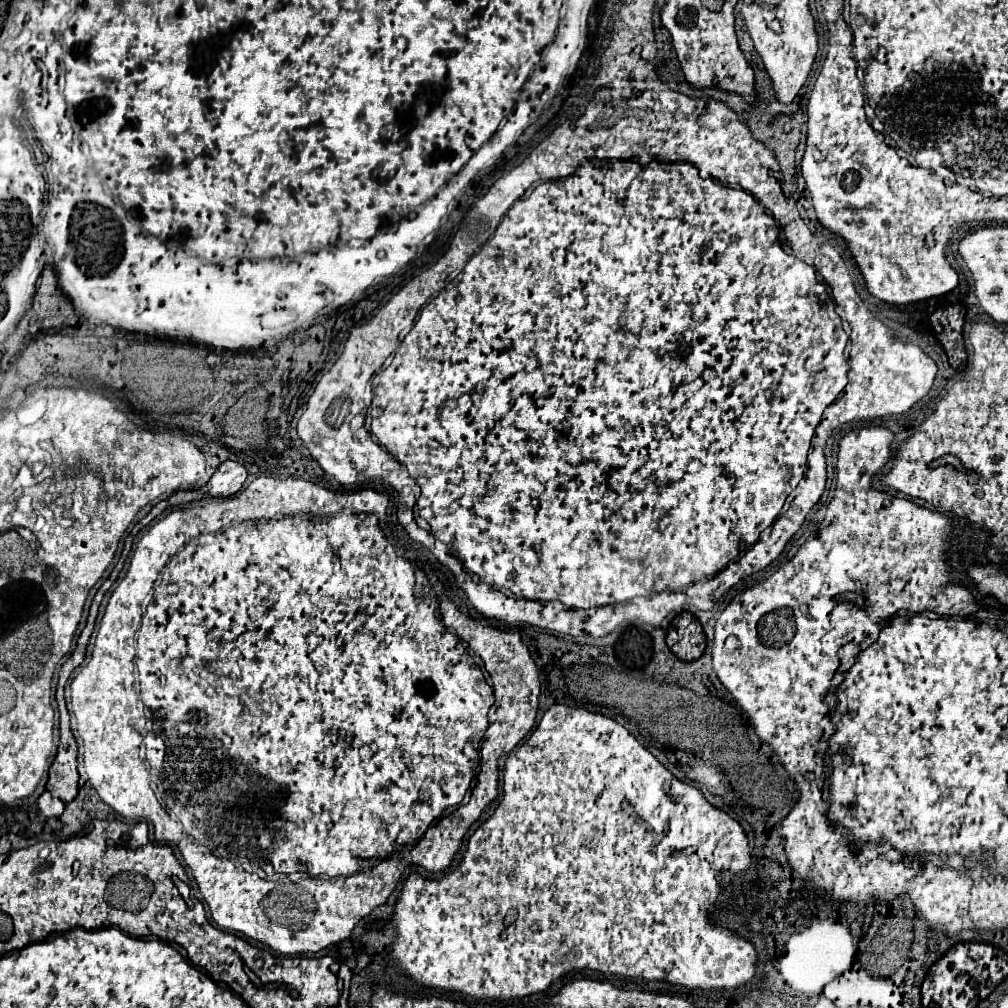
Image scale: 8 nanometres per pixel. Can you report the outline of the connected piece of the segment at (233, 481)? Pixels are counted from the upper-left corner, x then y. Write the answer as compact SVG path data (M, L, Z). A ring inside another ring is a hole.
M227 460L215 470L211 480L207 482L207 494L211 498L227 498L241 490L245 478L247 478L245 466L239 462Z

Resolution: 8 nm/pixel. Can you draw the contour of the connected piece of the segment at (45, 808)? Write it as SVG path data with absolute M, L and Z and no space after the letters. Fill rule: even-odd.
M45 790L41 796L39 796L37 804L39 804L41 814L43 814L43 816L47 816L47 818L61 816L61 814L63 814L63 810L65 810L65 804L63 804L59 798L51 796L51 792L47 792L47 790Z

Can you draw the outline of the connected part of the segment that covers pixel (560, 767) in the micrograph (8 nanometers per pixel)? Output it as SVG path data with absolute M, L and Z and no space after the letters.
M553 704L543 712L541 722L515 750L509 752L503 770L503 796L495 812L471 834L467 850L459 866L443 876L441 880L423 878L419 872L411 872L403 882L403 888L395 900L391 924L395 930L395 940L391 944L389 968L397 968L407 974L413 982L427 988L455 990L475 998L509 1000L523 998L529 994L543 992L575 968L589 968L597 972L609 972L629 978L647 981L663 980L669 984L701 990L735 990L747 984L757 970L757 948L751 940L739 936L735 930L713 920L713 908L717 898L731 880L749 870L751 852L749 840L737 820L727 812L715 808L705 800L701 790L677 780L639 740L617 720L607 718L599 712L589 712L585 708L571 708L565 704Z

